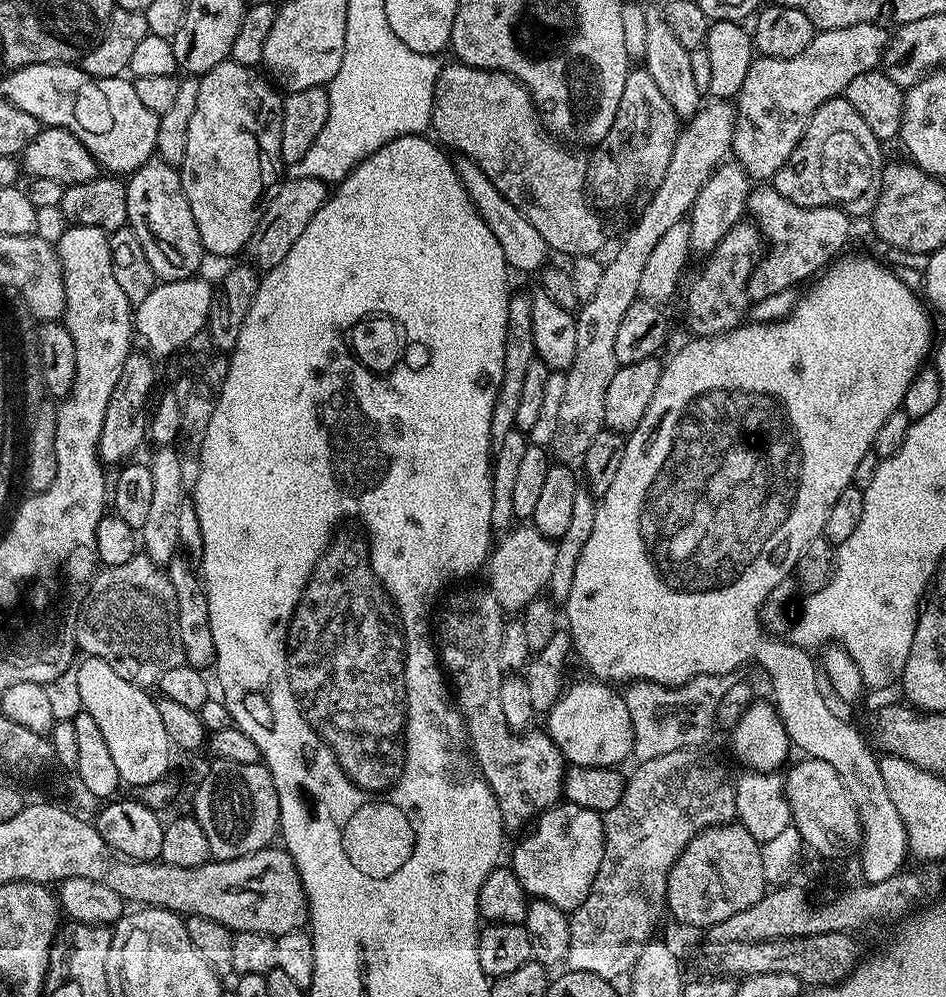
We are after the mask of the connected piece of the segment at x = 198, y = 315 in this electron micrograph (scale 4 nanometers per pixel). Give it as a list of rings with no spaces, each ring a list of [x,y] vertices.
[[[201,278],[170,280],[157,283],[141,304],[134,308],[134,332],[148,343],[147,355],[153,358],[171,358],[199,332],[205,331],[208,311],[214,306],[214,288]]]

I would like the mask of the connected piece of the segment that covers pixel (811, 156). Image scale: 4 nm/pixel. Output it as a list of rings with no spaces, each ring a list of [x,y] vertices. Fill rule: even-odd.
[[[843,95],[836,96],[833,100],[822,102],[822,106],[814,110],[794,154],[790,154],[787,162],[776,171],[774,186],[778,194],[782,194],[782,198],[790,198],[790,202],[798,206],[838,206],[848,213],[849,217],[867,217],[875,210],[880,197],[880,186],[884,183],[886,159],[884,160],[884,152],[880,148],[883,148],[882,142],[877,136],[870,134],[870,126],[862,122],[862,114],[858,114],[858,110],[854,110],[854,106],[850,106],[850,102],[845,100]]]

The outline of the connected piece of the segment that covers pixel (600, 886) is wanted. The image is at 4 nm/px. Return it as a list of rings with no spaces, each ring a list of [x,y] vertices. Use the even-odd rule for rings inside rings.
[[[689,746],[682,750],[673,750],[670,754],[662,754],[662,758],[650,758],[639,761],[636,769],[627,777],[624,793],[621,801],[613,809],[603,813],[604,818],[604,849],[602,850],[602,866],[598,866],[598,874],[594,874],[594,886],[590,886],[590,894],[586,894],[586,902],[578,906],[570,914],[568,925],[570,926],[570,950],[566,961],[567,967],[574,972],[589,972],[607,980],[615,981],[616,976],[627,977],[632,971],[634,962],[638,962],[638,954],[653,939],[656,923],[666,912],[666,890],[668,889],[668,875],[672,869],[672,863],[682,854],[685,846],[702,830],[713,828],[719,824],[731,824],[736,820],[736,780],[718,761],[704,752],[696,752],[695,747]]]

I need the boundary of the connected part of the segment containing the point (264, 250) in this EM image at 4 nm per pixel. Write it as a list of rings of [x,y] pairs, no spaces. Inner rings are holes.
[[[318,178],[285,179],[268,197],[264,205],[262,218],[246,249],[247,259],[260,270],[278,266],[278,262],[282,262],[282,258],[286,258],[286,254],[290,254],[294,242],[298,242],[302,230],[306,230],[306,226],[310,226],[310,218],[314,218],[314,214],[318,214],[318,210],[322,210],[329,195],[329,185]]]

